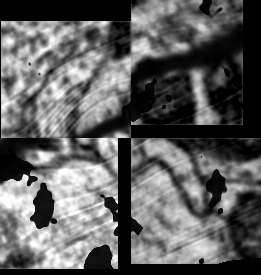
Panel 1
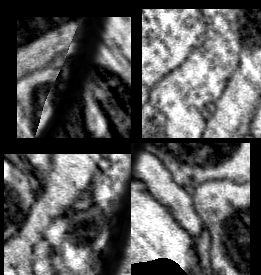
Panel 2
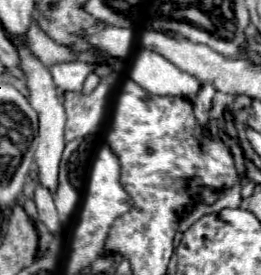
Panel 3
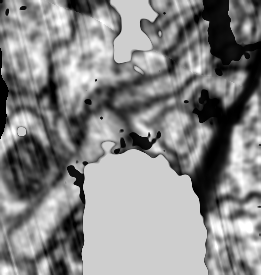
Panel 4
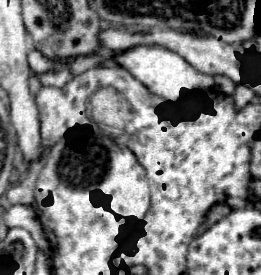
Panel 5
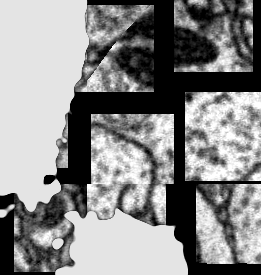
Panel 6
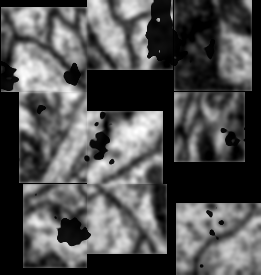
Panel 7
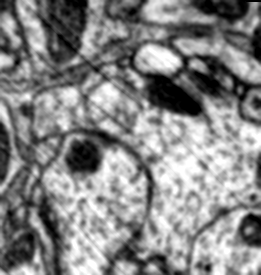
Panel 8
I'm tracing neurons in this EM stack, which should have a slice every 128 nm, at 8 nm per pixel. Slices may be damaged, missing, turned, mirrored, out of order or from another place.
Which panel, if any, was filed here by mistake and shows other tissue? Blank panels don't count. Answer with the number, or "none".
none

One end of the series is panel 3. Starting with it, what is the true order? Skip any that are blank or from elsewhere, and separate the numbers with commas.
3, 5, 8, 6, 4, 7, 2, 1

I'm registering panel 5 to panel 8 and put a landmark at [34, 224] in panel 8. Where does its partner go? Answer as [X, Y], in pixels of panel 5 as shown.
[29, 222]

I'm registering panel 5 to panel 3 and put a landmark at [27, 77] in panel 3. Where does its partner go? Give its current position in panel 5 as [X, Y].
[3, 64]

